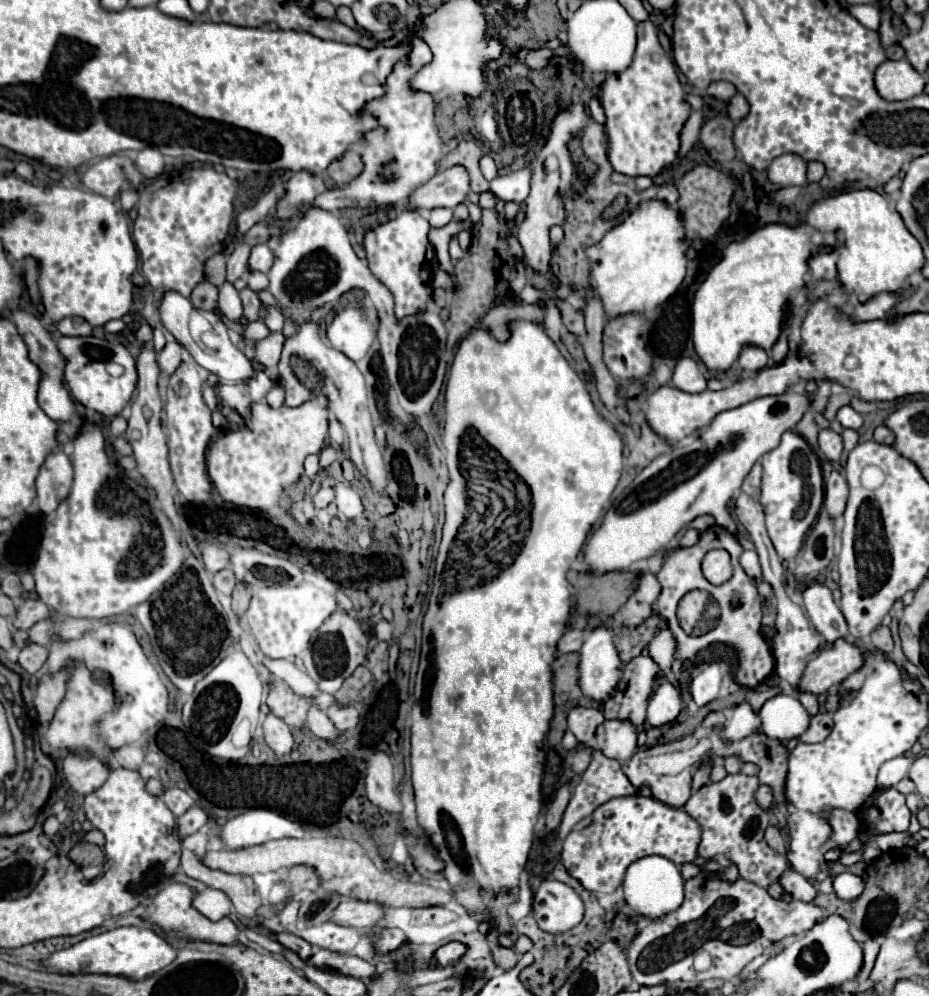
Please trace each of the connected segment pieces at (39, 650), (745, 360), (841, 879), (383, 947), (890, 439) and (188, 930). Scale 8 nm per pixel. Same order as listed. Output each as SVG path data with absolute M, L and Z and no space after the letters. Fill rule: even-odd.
M27 644L23 650L21 650L21 656L19 656L19 664L29 672L29 674L37 674L45 660L49 656L49 650L45 646L39 646L39 644Z
M749 344L749 346L745 346L745 348L741 350L737 362L739 362L739 366L741 366L743 370L757 372L757 370L761 370L761 368L767 366L767 354L765 354L763 348Z
M843 872L833 878L833 888L839 898L853 900L863 892L863 880L851 872Z
M385 928L383 934L381 934L381 938L375 940L373 946L379 952L389 952L389 950L399 948L403 942L405 942L405 934L401 930L397 930L397 928Z
M881 424L881 426L875 428L875 440L881 442L881 444L893 444L895 436L893 436L893 432L885 424Z
M171 882L151 900L151 904L155 906L155 912L143 914L143 916L147 920L155 922L157 926L161 926L163 930L167 930L169 936L173 936L173 938L195 938L195 940L209 940L209 942L219 942L219 944L239 942L239 930L229 918L223 918L219 922L211 922L191 906L191 900L193 900L193 890L187 884Z

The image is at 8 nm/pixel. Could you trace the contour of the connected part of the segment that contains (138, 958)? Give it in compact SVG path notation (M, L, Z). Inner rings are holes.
M125 926L115 928L97 936L89 936L83 942L59 950L49 956L47 964L59 968L63 974L113 974L113 976L125 976L131 980L143 980L145 976L169 966L177 958L177 948L163 940L159 934L155 934L151 928L137 928L137 926Z

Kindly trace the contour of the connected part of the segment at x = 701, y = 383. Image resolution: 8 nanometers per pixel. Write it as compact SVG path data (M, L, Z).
M681 358L673 372L673 386L683 392L703 392L707 388L707 380L693 358Z

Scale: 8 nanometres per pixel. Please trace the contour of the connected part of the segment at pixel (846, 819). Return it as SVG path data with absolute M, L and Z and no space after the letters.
M835 810L833 814L833 836L831 836L831 844L833 846L847 846L857 834L859 834L859 818L853 812L845 812L845 810Z

